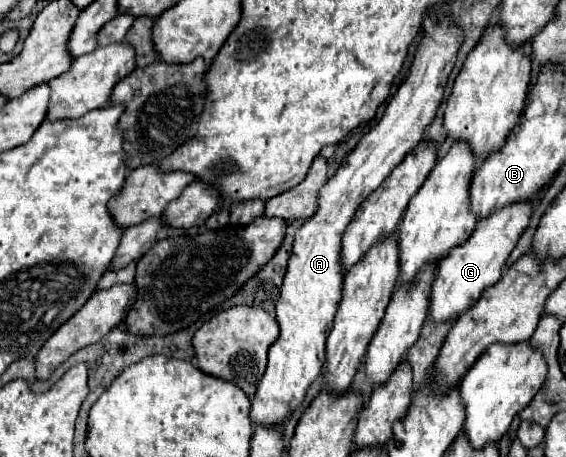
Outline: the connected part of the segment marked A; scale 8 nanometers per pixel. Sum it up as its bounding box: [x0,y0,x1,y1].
[250,17,462,427]

